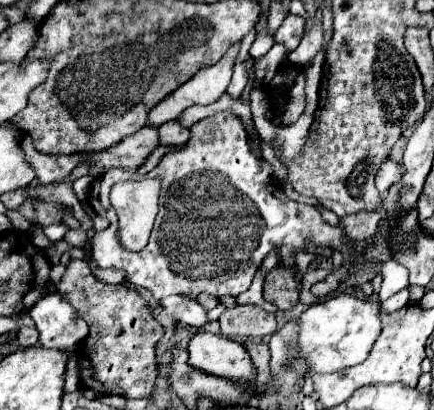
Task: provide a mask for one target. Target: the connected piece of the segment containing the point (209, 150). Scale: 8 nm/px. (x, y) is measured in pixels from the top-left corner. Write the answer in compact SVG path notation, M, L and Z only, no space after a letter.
M217 113L197 121L189 131L189 141L177 151L167 151L157 167L147 173L147 177L161 177L161 211L143 251L131 253L119 245L115 239L117 215L109 203L111 185L131 175L115 175L115 169L111 169L95 179L89 205L97 215L109 219L109 227L91 239L91 257L97 259L99 267L123 269L129 283L147 287L155 299L175 293L187 293L195 299L201 291L213 297L237 297L249 289L255 269L271 249L281 249L281 265L295 267L293 251L303 249L305 239L311 237L315 245L337 249L343 256L338 270L311 287L315 297L331 293L345 275L356 271L355 242L343 237L337 227L327 225L315 207L289 199L283 188L273 183L271 165L251 153L247 133L237 115Z

